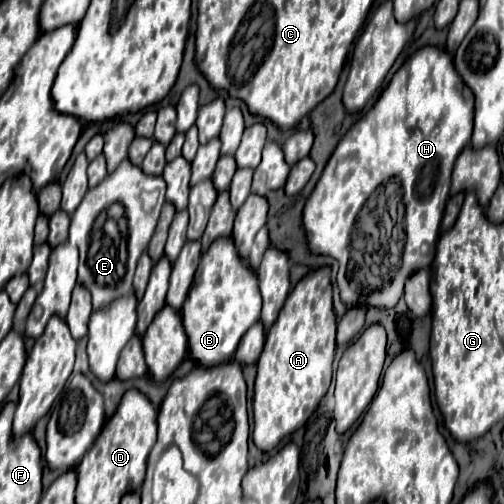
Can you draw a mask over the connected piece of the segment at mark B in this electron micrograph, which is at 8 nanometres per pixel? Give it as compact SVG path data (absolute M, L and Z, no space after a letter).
M219 238L201 256L189 296L181 308L181 320L189 338L189 352L205 368L233 360L243 334L261 316L261 294L257 276L237 256L231 238Z

